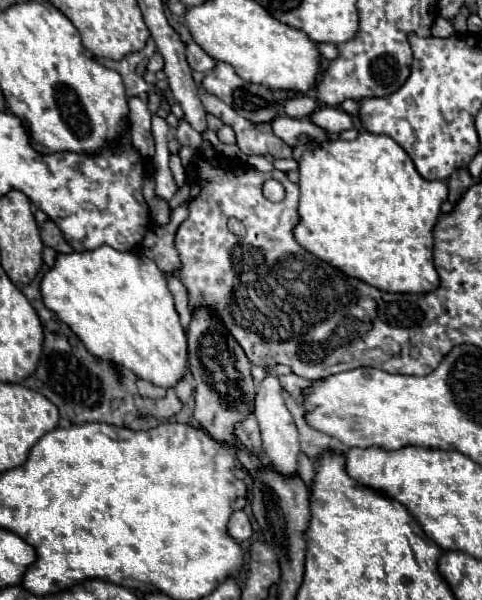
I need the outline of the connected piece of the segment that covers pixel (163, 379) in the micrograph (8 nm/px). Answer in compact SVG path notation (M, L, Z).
M108 245L82 253L58 253L54 267L42 277L40 293L44 305L82 339L94 357L122 365L158 387L174 387L186 373L186 335L180 327L180 319L162 271L146 255L116 251Z

